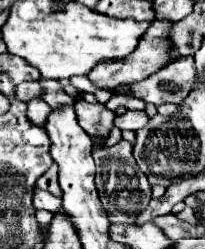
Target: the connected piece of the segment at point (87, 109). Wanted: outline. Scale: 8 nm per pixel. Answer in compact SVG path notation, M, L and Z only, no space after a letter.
M84 99L76 101L74 111L76 111L80 127L92 137L94 151L96 151L96 147L108 137L108 133L114 127L114 113L108 111L104 105L88 103Z

